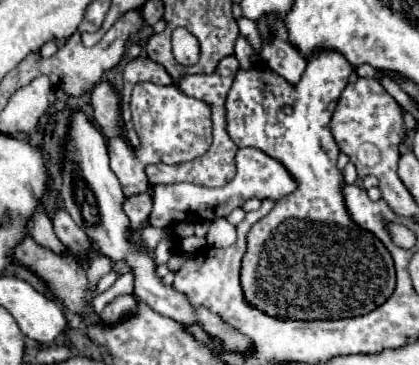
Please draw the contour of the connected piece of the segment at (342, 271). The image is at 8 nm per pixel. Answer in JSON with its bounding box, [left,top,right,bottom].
[226,49,396,319]

